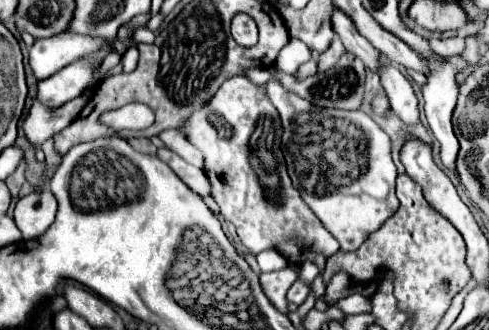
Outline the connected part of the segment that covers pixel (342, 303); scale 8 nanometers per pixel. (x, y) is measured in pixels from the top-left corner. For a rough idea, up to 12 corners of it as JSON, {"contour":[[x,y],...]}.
{"contour":[[349,295],[337,305],[343,313],[369,313],[371,301]]}

